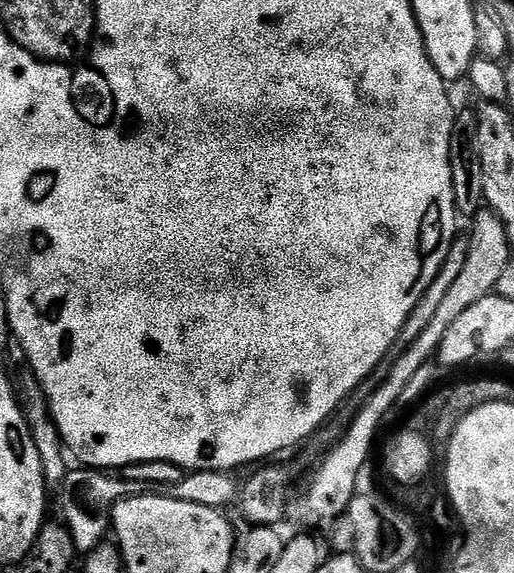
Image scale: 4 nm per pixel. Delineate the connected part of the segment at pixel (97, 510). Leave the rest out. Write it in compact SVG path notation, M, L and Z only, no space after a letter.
M76 469L69 470L67 477L64 478L63 483L58 488L58 494L60 494L60 511L64 514L62 518L62 526L65 531L68 532L68 537L73 548L76 547L83 553L91 553L100 546L101 543L105 542L106 536L110 531L110 516L112 514L113 507L120 502L125 496L131 497L133 495L145 494L146 487L142 483L129 483L125 482L123 478L117 477L115 474L105 473L100 469Z

